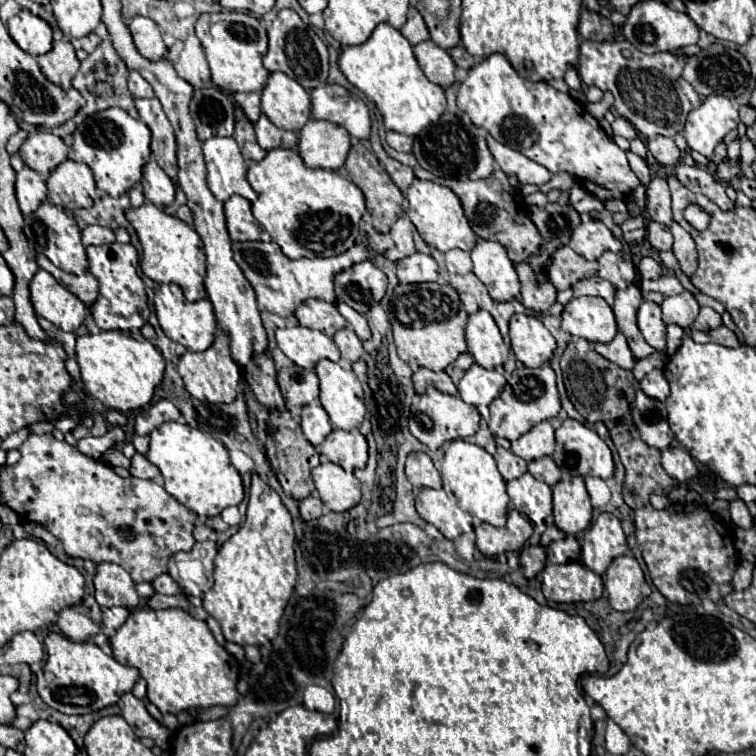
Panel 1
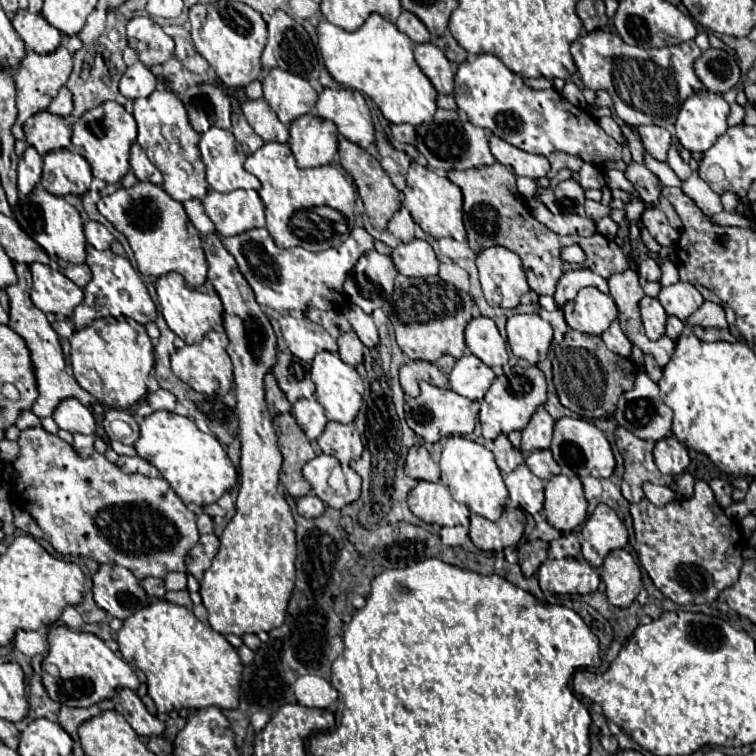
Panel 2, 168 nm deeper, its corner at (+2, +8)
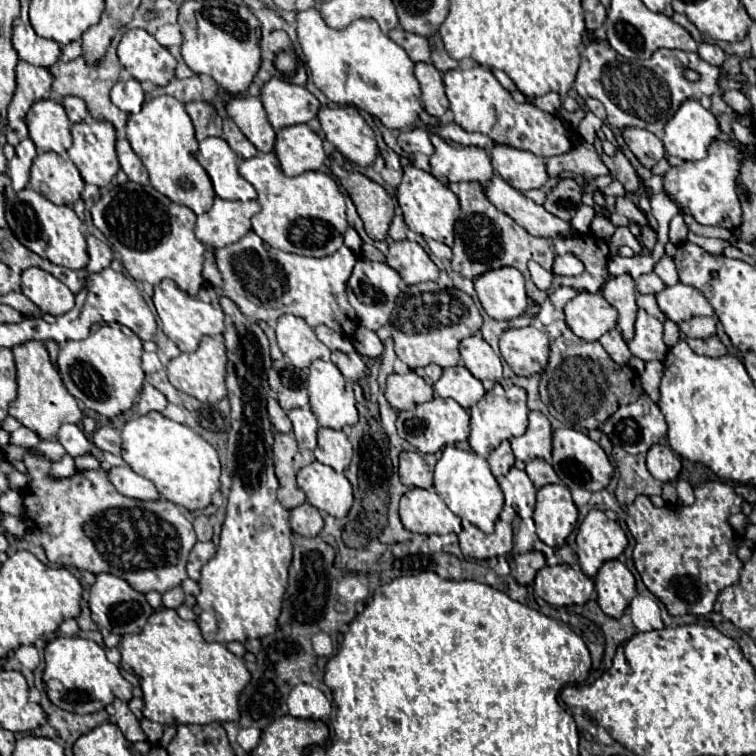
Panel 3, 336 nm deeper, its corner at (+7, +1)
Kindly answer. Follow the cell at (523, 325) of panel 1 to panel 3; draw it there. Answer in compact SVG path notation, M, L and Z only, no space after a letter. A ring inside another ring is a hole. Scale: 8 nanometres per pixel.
M536 326L508 328L500 336L500 352L518 376L532 376L546 368L550 340Z

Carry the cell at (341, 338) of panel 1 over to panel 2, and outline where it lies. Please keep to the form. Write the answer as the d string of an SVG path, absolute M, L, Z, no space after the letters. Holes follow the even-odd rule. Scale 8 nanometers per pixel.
M355 331L343 333L339 339L339 357L343 363L347 365L359 365L363 361L363 353L365 353L365 345L359 341L359 337L355 335Z

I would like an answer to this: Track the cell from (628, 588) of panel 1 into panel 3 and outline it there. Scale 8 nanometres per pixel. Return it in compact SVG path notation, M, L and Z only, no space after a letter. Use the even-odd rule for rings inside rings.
M608 560L594 576L598 604L606 616L620 618L636 596L636 582L632 572L620 560Z

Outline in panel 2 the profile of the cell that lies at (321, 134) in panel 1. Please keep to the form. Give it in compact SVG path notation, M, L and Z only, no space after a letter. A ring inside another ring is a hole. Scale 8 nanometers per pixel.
M301 115L289 127L287 145L299 169L329 165L337 155L337 127L319 115Z

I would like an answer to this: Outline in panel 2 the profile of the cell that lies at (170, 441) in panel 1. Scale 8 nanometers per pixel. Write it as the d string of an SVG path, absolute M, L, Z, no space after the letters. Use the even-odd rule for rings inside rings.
M157 411L143 417L139 421L139 429L141 435L133 445L137 455L159 469L183 503L209 505L237 485L237 471L221 443L211 433L199 431L189 417L181 417L171 411Z

